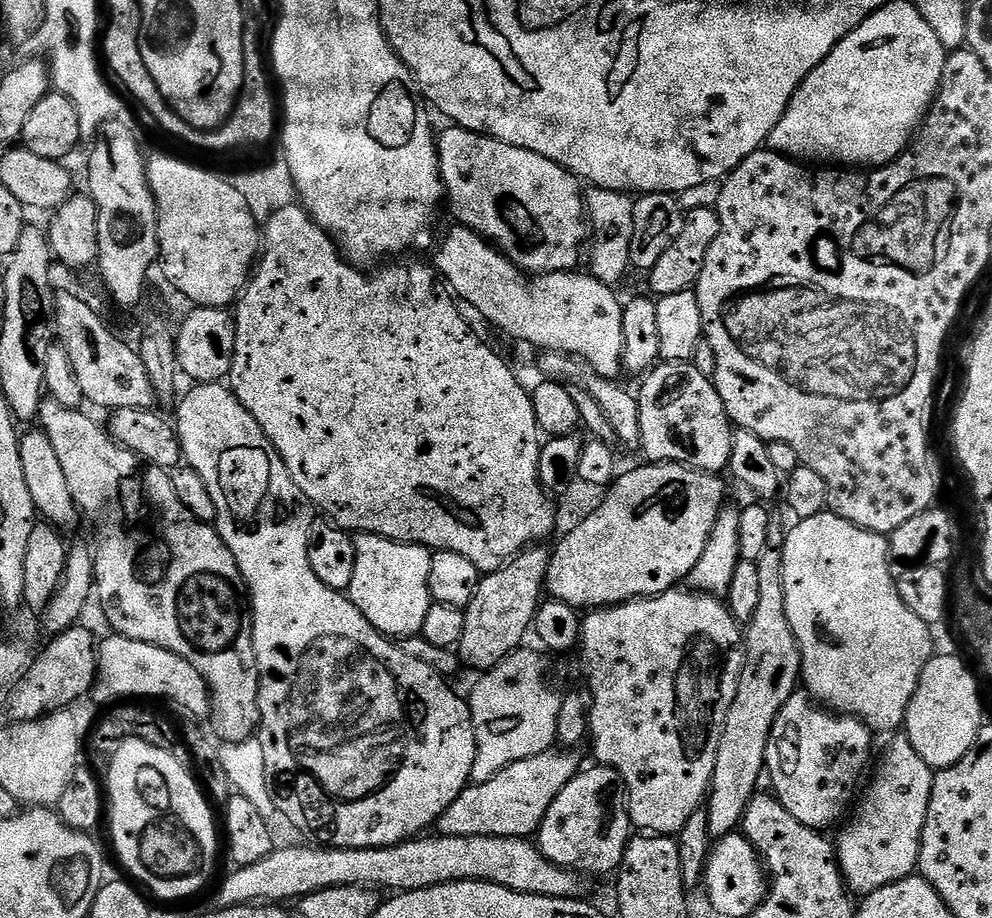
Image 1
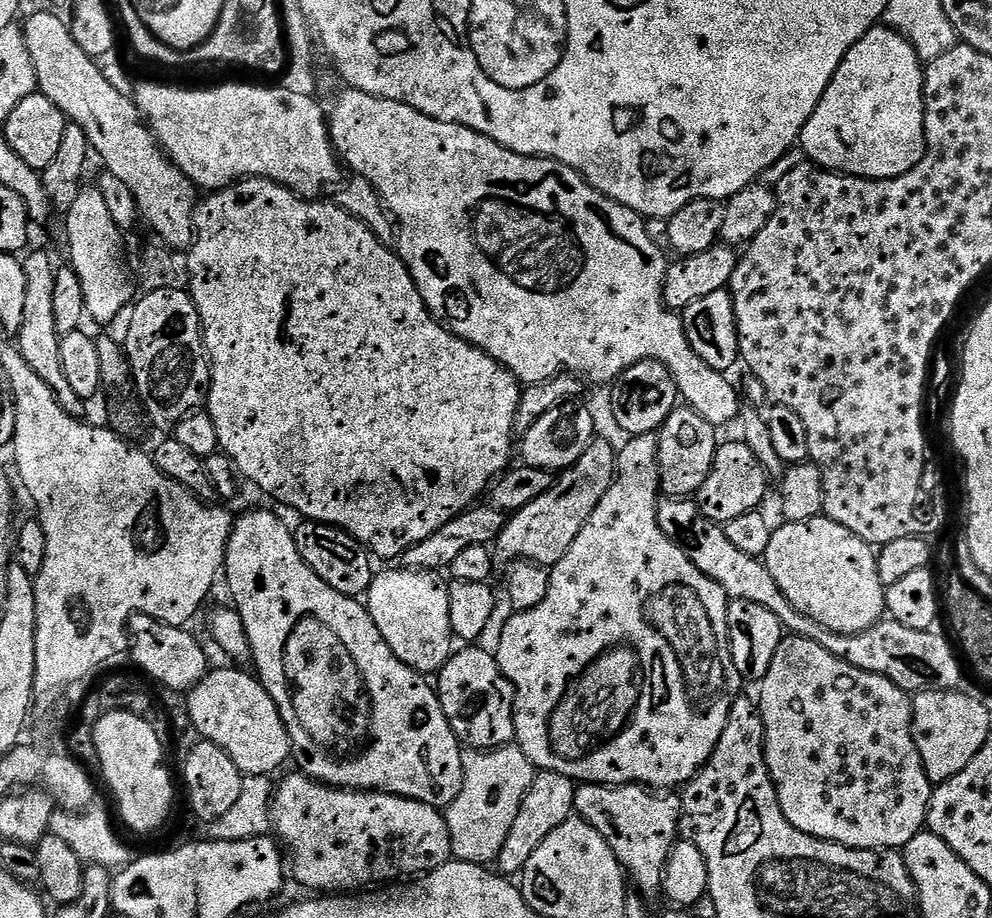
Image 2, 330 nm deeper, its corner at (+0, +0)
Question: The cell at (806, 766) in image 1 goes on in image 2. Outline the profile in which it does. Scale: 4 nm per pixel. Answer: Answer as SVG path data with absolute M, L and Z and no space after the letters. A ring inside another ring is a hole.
M791 634L785 635L783 642L778 646L774 654L774 662L770 662L770 670L766 670L764 679L759 681L758 688L760 688L758 703L764 723L764 757L768 763L768 773L776 783L782 814L786 814L786 818L794 827L819 840L829 840L847 848L877 850L903 850L910 842L910 838L925 831L928 809L932 807L934 785L926 774L912 733L912 701L909 693L903 692L898 686L894 686L894 682L878 674L870 674L866 670L858 670L858 666L850 666L850 662L830 654L830 650L818 646L818 642Z

